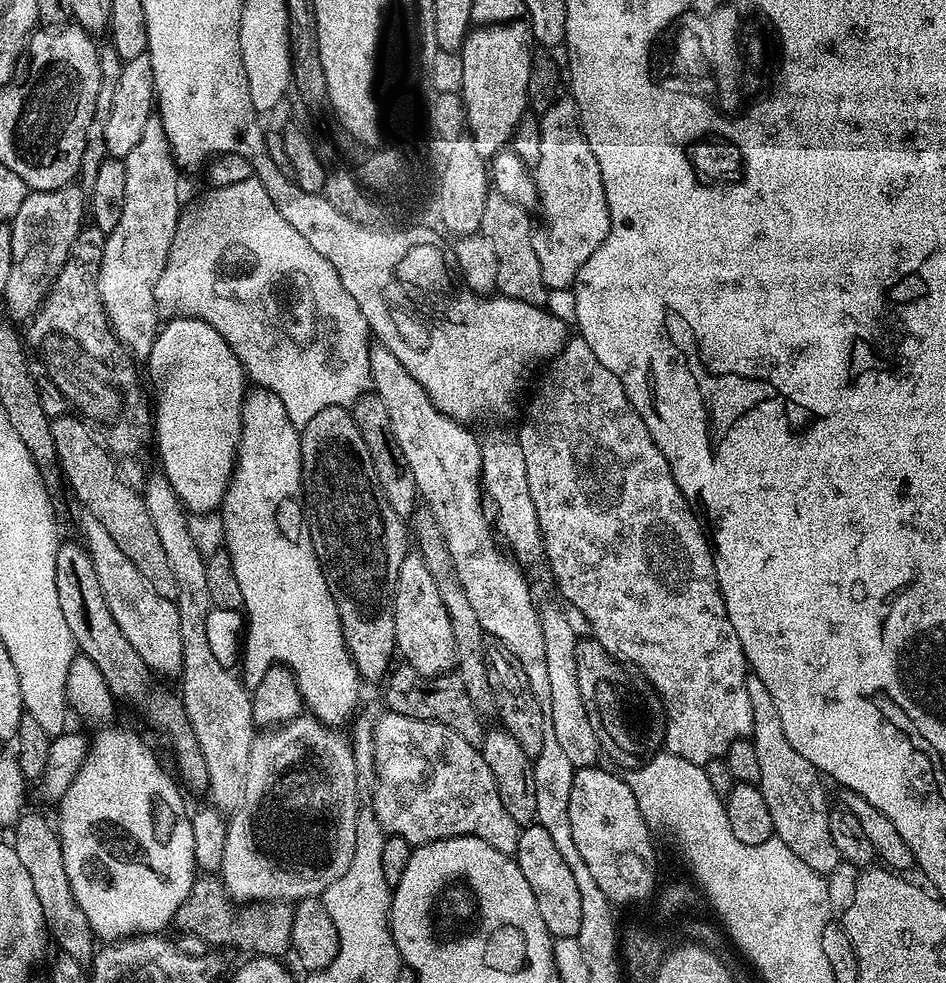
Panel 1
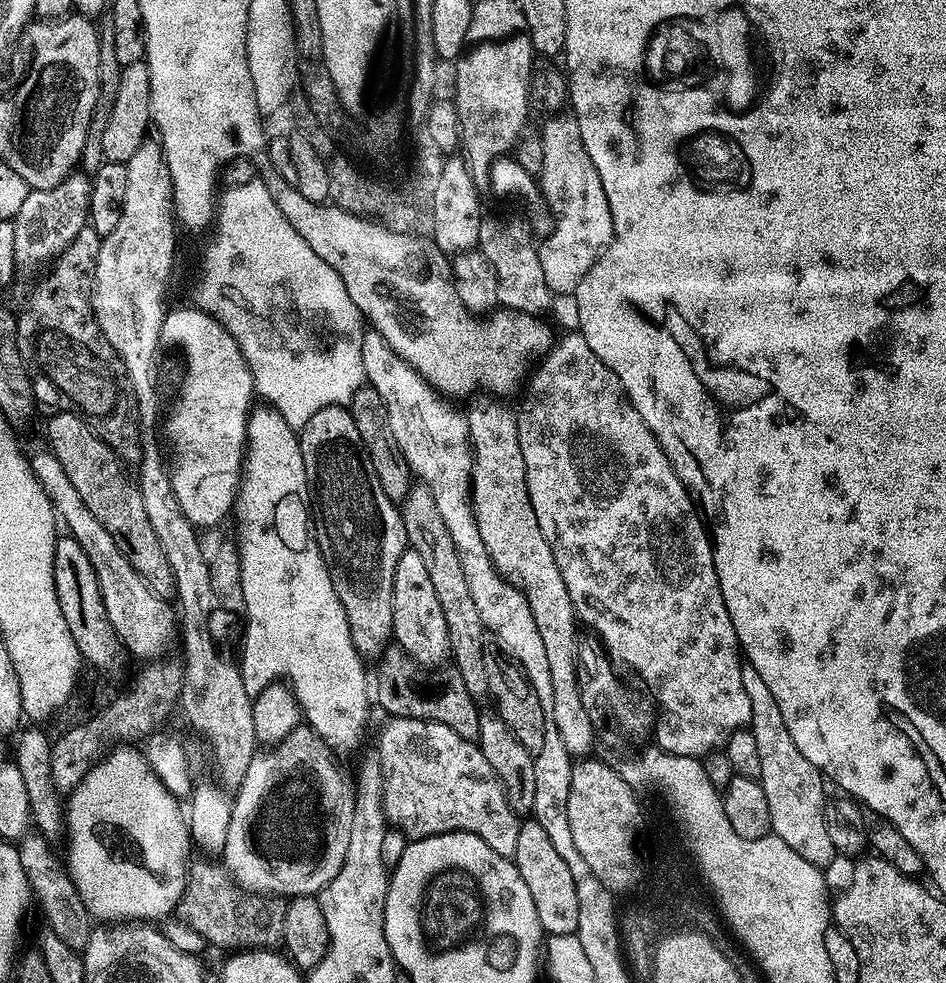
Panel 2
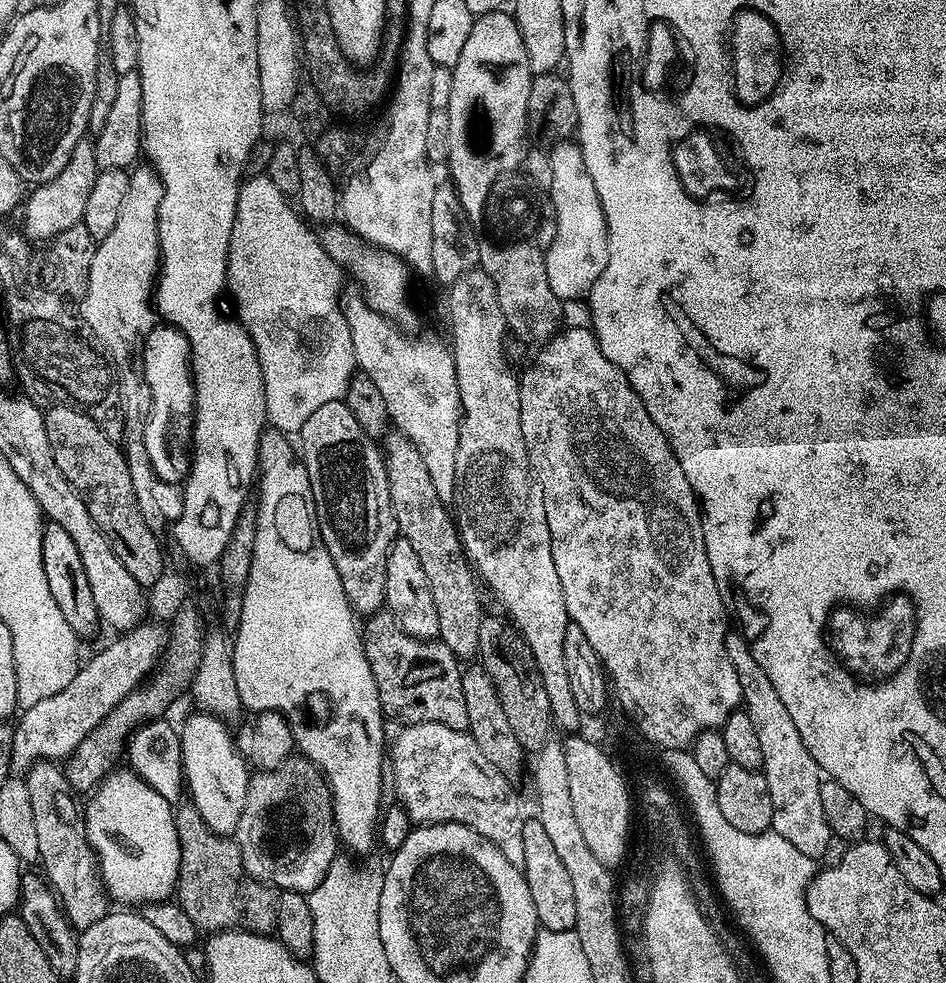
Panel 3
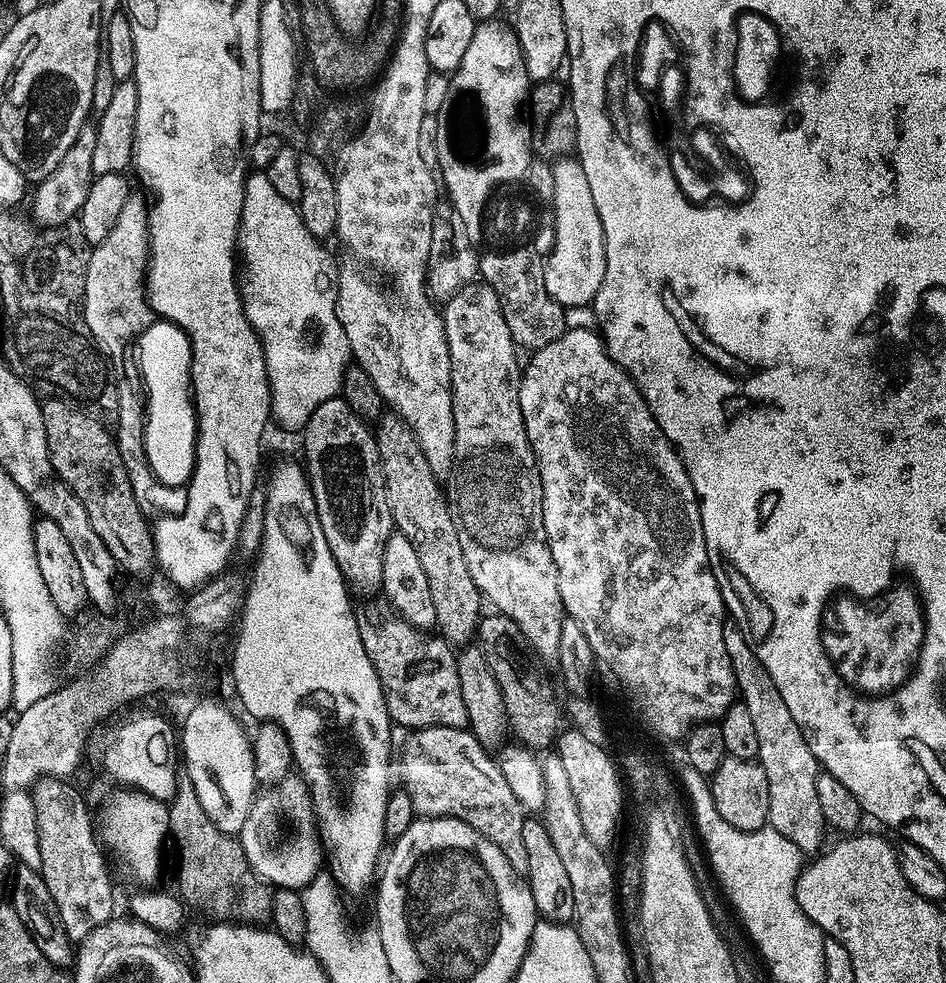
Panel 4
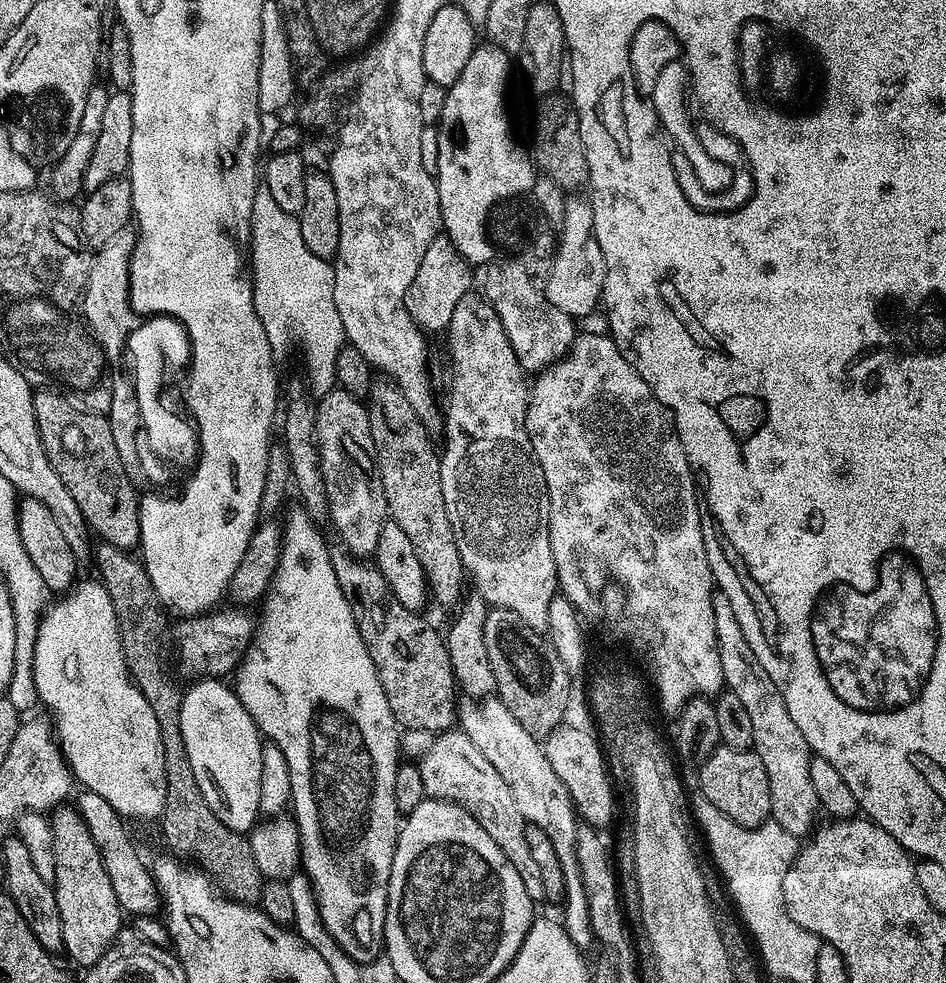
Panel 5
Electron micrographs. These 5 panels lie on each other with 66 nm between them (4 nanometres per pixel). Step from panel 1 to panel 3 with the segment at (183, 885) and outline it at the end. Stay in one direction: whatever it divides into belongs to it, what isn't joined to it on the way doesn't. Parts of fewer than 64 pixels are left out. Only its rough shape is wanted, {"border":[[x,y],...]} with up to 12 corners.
{"border":[[131,770],[82,808],[103,891],[167,900],[180,877],[174,808]]}

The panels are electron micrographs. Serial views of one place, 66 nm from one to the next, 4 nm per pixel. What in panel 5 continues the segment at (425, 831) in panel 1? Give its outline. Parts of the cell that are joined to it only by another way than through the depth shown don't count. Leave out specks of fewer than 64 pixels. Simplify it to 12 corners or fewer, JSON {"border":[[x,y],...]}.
{"border":[[462,731],[418,760],[425,797],[462,806],[498,842],[526,894],[542,873],[510,786]]}

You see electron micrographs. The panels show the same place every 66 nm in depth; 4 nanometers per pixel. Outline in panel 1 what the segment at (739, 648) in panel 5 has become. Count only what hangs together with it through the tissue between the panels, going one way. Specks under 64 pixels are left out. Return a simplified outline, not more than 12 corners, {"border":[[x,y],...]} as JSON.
{"border":[[749,674],[751,741],[775,839],[810,870],[841,867],[822,780]]}

